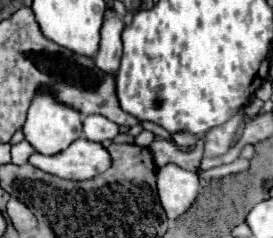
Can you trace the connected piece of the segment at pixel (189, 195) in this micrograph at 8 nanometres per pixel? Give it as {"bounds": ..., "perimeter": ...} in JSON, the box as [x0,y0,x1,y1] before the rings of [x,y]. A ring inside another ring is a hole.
{"bounds":[157,164,199,220],"perimeter":[[[175,164],[157,170],[157,194],[169,220],[179,218],[195,202],[199,192],[199,176]]]}

